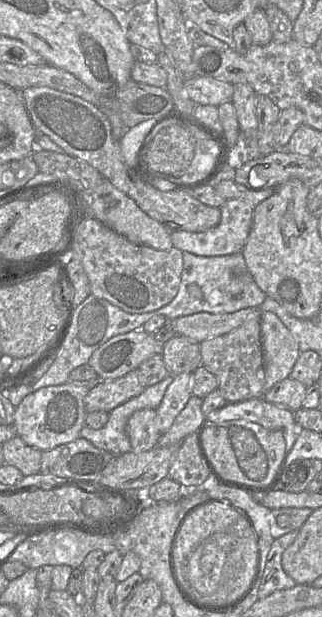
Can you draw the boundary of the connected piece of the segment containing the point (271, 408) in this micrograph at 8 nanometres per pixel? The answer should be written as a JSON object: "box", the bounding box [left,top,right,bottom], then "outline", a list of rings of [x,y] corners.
{"box":[206,397,303,455],"outline":[[[263,397],[227,403],[206,416],[206,421],[215,422],[238,419],[258,423],[270,430],[282,431],[286,441],[286,455],[291,451],[299,432],[303,429],[296,423],[294,411],[269,403]]]}

